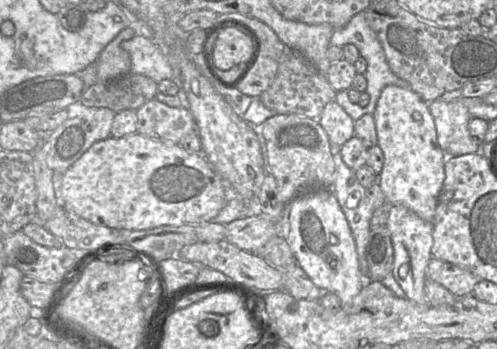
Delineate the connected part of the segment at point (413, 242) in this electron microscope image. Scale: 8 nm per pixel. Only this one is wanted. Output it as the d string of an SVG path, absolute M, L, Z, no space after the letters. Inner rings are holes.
M393 205L386 226L391 234L394 248L392 274L406 294L406 298L417 304L428 304L424 286L427 266L432 258L433 222L420 218L404 205Z

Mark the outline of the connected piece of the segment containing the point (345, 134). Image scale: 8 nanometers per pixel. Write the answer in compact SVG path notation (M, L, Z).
M334 100L327 103L318 118L331 145L342 146L354 136L355 121Z

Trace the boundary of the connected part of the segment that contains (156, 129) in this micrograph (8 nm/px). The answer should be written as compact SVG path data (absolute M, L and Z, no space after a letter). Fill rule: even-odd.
M155 98L136 110L137 132L155 140L180 144L189 134L197 134L197 125L189 109L169 107Z

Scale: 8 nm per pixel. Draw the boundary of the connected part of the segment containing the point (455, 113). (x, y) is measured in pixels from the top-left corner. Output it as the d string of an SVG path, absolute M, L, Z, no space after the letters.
M435 99L428 103L428 108L435 122L437 142L447 157L480 152L481 145L472 139L469 132L468 124L472 117L463 100L445 102Z

